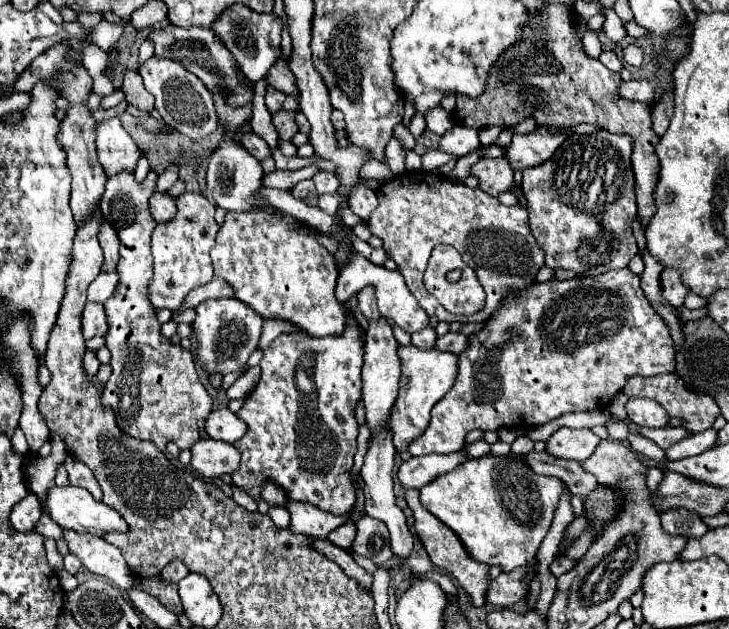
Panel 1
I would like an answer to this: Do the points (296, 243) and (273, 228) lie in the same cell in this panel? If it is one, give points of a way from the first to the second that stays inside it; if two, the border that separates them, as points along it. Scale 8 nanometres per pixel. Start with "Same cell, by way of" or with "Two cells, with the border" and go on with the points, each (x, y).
Same cell, by way of (289, 233)

